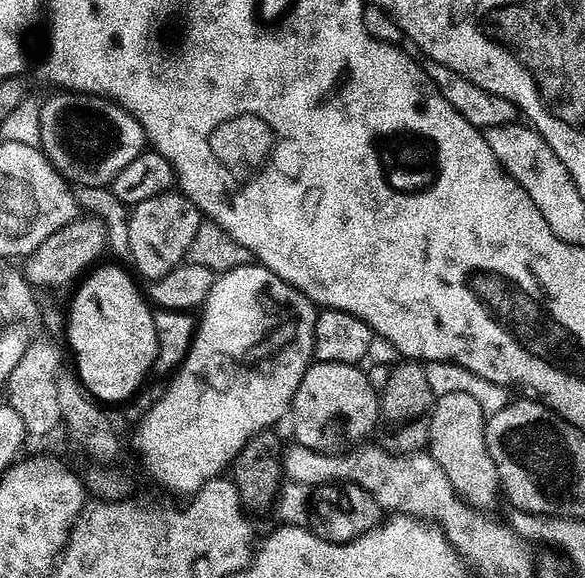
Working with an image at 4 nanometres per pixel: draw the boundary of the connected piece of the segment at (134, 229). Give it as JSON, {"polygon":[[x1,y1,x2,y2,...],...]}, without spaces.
{"polygon":[[176,190,164,191,162,195,147,197,147,201,132,204,130,211,133,212,125,227,125,239,129,242,129,255,137,266,136,274,142,280,152,281,163,277,186,262,191,241,203,222,201,210,186,195]]}

